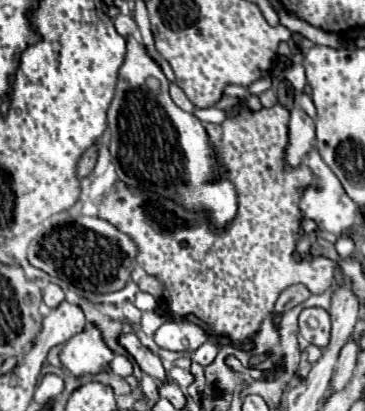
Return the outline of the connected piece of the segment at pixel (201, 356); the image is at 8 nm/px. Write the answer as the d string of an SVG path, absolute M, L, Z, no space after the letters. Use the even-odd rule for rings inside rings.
M207 341L207 343L203 343L193 355L191 355L191 359L195 361L195 363L199 363L199 365L209 365L213 359L215 359L216 355L219 352L219 343L215 343L215 341Z

